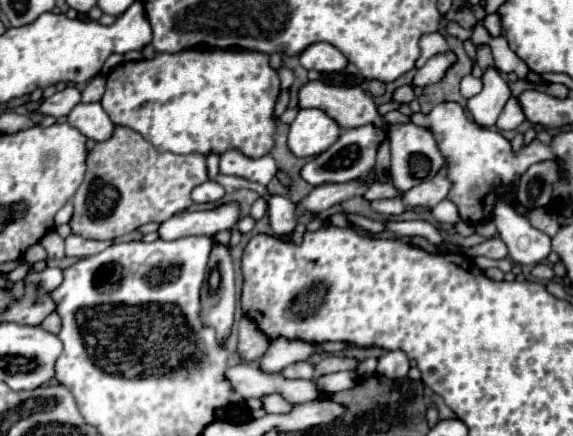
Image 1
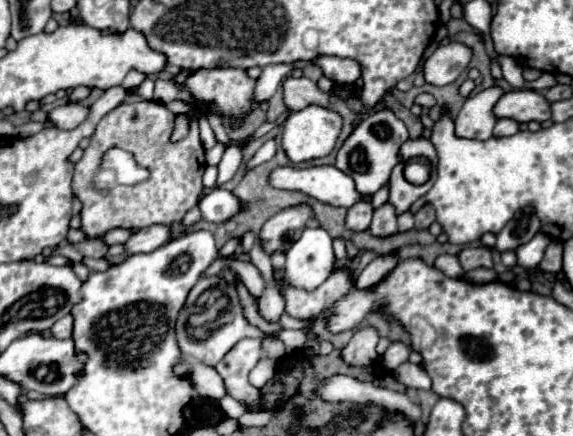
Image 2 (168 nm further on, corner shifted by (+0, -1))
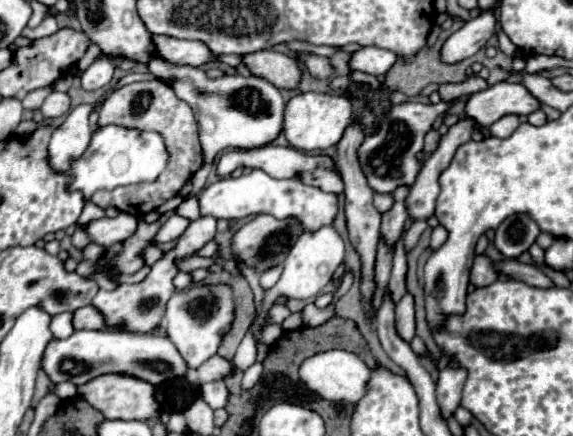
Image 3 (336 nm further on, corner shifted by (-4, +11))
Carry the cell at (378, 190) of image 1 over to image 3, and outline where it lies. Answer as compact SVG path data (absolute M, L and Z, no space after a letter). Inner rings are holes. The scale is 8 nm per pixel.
M265 146L265 148L255 148L255 150L233 150L233 152L223 154L217 160L217 176L219 178L231 176L231 172L237 168L261 168L273 178L301 176L301 180L305 180L307 184L317 184L317 188L321 188L323 192L341 194L343 192L341 176L333 176L333 172L325 172L325 168L317 168L317 160L329 160L329 156L309 156L295 148L281 148L281 146Z

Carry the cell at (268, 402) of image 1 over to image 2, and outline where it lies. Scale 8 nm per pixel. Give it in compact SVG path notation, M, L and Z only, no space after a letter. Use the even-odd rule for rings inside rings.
M245 338L239 340L215 366L221 378L225 380L225 386L229 388L229 396L245 404L245 408L257 408L265 394L249 384L249 370L259 362L263 356L261 338Z

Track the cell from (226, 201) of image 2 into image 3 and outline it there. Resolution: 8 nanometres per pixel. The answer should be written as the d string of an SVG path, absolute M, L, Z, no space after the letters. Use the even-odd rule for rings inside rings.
M251 170L245 172L237 178L221 178L209 188L205 188L199 196L199 212L201 216L215 216L215 218L225 218L225 220L241 220L247 216L257 216L257 214L271 214L277 220L287 220L293 218L299 222L299 228L303 232L315 232L323 226L331 226L337 218L339 210L339 200L337 194L327 194L315 186L307 186L301 182L299 176L287 178L287 180L277 180L271 178L263 170Z

